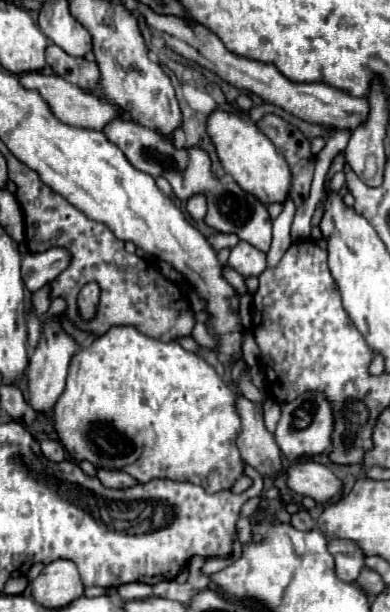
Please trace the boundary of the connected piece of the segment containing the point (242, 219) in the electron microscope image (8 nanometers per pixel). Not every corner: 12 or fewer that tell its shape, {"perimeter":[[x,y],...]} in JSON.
{"perimeter":[[115,119],[103,131],[129,163],[167,177],[177,199],[203,195],[205,223],[261,251],[267,207],[223,183],[201,147]]}

